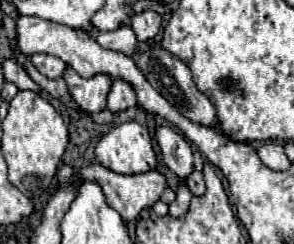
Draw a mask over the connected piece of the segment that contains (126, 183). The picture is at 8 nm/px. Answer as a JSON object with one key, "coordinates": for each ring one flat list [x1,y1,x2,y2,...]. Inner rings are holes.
{"coordinates":[[89,164,87,168,83,168,81,172,81,180,95,180,101,184,103,192,105,192,105,198,107,198,107,204,111,208,115,208,125,222,131,222,139,216,139,212,143,208,151,208,153,202,157,202,163,194,163,190,169,186,167,184,167,178,165,174,157,172,157,170,149,170,149,172,143,172,143,174,129,174,129,176,123,176,123,174,117,174,101,164]]}

